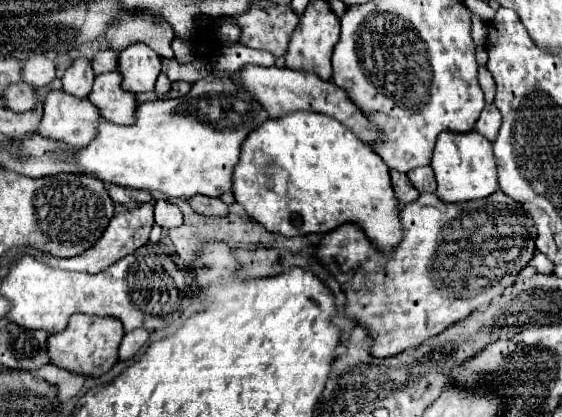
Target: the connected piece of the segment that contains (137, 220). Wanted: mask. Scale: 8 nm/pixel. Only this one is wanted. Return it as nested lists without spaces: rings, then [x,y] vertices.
[[[144,204],[144,206],[138,206],[134,210],[128,210],[128,212],[122,212],[122,214],[116,214],[104,236],[90,248],[86,250],[84,254],[80,256],[74,256],[74,258],[54,258],[50,254],[44,254],[46,256],[46,264],[52,266],[52,268],[64,268],[64,270],[76,270],[76,272],[88,272],[88,274],[98,274],[98,272],[104,272],[108,266],[112,266],[114,262],[118,262],[120,258],[136,252],[140,246],[144,246],[148,242],[148,236],[150,236],[150,230],[152,230],[152,224],[154,224],[154,206],[152,204]]]

